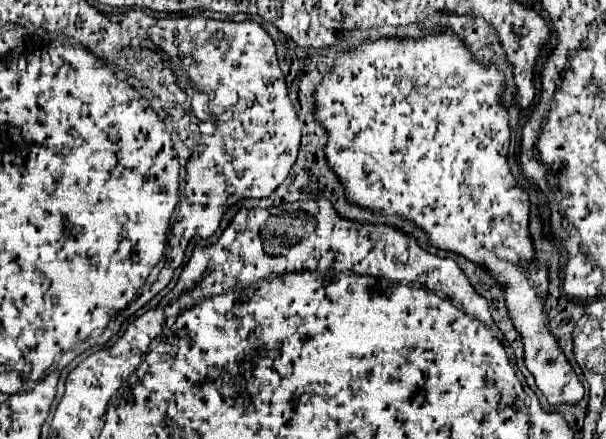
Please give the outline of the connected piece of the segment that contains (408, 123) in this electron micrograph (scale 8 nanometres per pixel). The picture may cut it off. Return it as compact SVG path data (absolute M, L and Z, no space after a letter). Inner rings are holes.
M444 28L440 34L426 34L420 38L378 38L374 42L362 42L356 48L348 48L344 50L336 60L334 66L324 74L322 82L316 86L314 92L314 120L326 128L328 132L328 140L326 140L326 162L328 166L336 172L340 184L344 184L344 194L346 200L350 204L356 204L360 208L366 208L374 214L396 214L406 218L408 222L412 222L414 226L418 226L420 230L426 232L428 242L434 248L440 250L448 250L448 252L456 252L460 256L464 256L466 260L482 266L504 290L504 304L508 308L508 314L512 316L512 324L516 328L516 332L522 338L524 344L524 364L526 368L532 372L532 376L536 378L536 386L540 388L540 392L546 396L546 400L556 406L556 404L576 404L584 398L584 388L578 382L576 372L572 370L570 362L566 360L564 352L560 350L556 338L550 334L550 326L548 326L548 318L544 314L544 300L548 296L548 264L544 264L542 260L536 258L536 250L534 250L534 242L528 230L528 222L530 222L530 198L528 198L528 190L522 188L512 172L510 172L510 164L508 164L508 146L510 146L510 126L508 126L508 110L502 108L500 104L500 94L504 92L504 74L494 66L494 64L482 64L474 58L474 54L470 52L470 48L464 44L462 38L458 38L450 28ZM464 78L472 78L472 84L464 84Z

